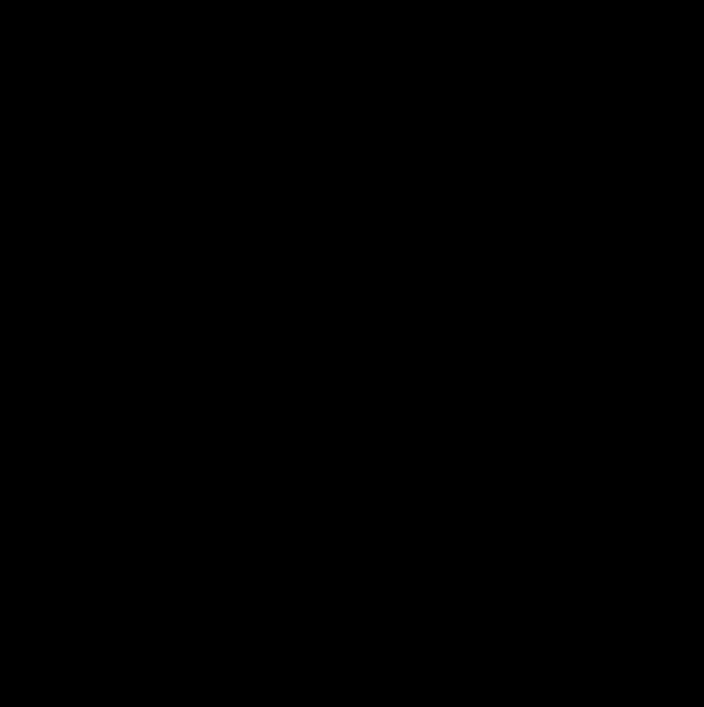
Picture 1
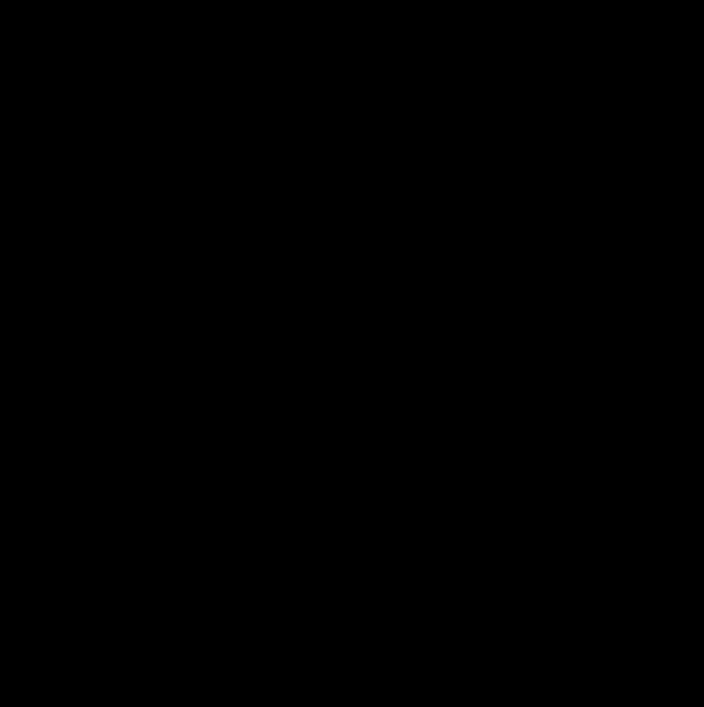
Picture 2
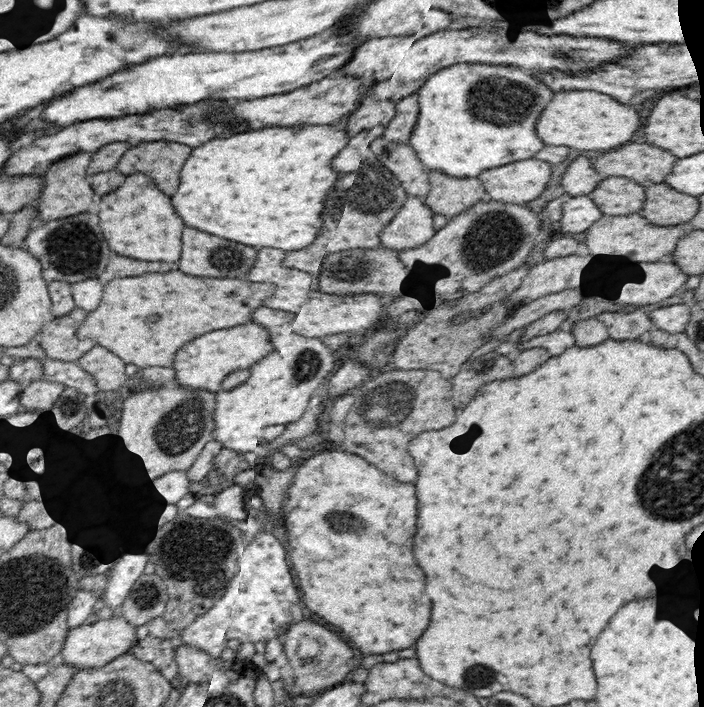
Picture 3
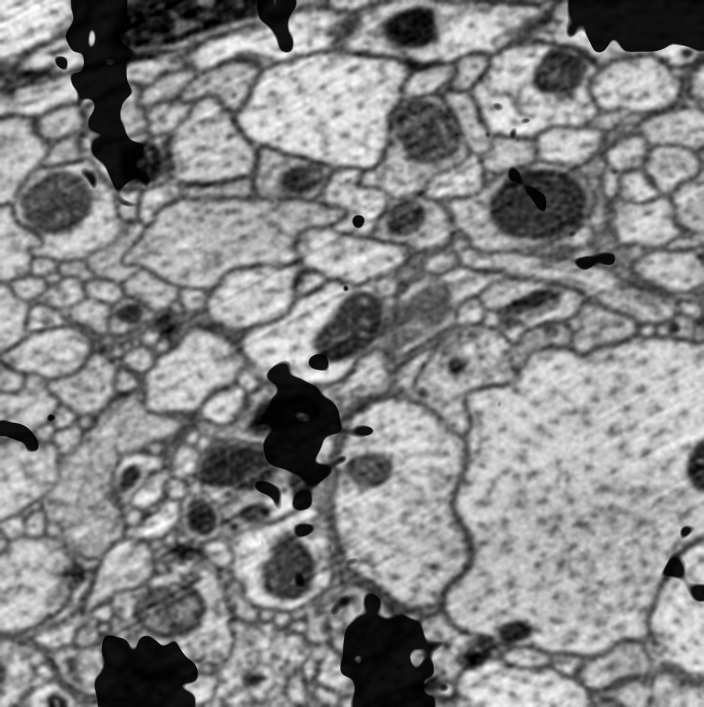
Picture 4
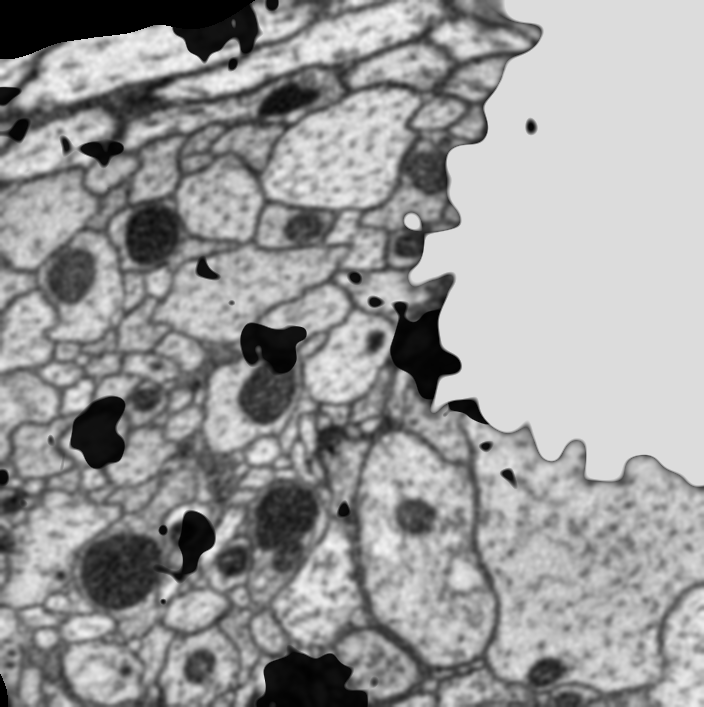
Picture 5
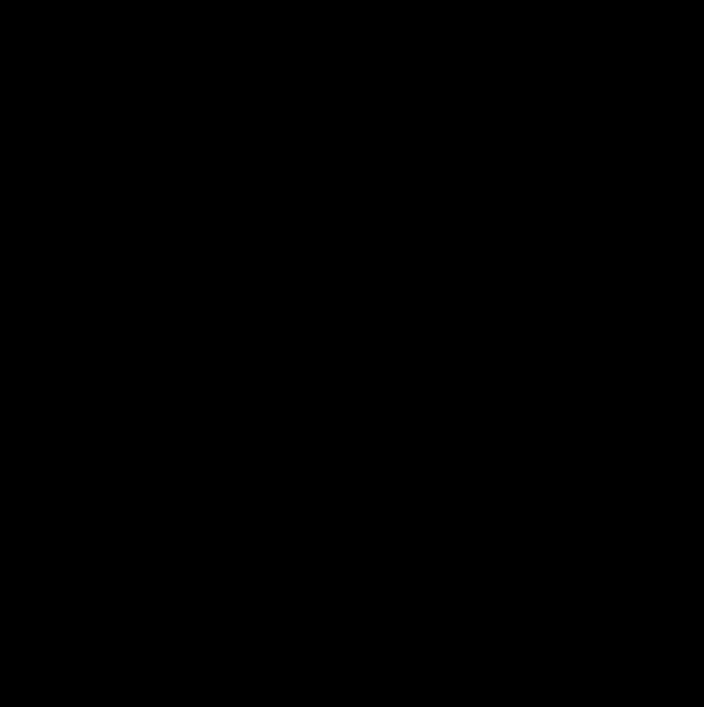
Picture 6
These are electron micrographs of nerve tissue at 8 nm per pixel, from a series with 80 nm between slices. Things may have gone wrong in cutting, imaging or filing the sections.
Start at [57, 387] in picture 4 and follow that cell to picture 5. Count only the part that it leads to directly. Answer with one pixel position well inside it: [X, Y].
[141, 462]

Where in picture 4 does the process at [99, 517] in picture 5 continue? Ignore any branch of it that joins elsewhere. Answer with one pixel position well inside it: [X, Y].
[2, 482]

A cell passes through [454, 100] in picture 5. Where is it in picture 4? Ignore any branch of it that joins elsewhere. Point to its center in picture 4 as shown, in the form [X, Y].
[427, 81]

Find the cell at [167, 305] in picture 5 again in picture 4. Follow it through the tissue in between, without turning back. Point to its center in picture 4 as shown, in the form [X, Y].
[192, 243]

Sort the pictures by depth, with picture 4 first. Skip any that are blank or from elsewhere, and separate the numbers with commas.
4, 3, 5

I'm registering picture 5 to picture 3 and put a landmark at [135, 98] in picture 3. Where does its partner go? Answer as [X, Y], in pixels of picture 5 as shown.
[232, 83]

